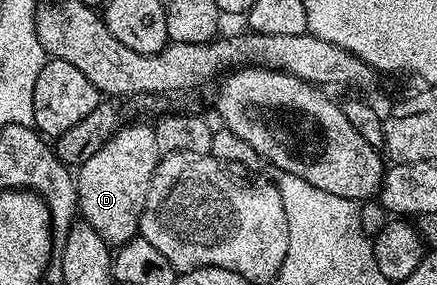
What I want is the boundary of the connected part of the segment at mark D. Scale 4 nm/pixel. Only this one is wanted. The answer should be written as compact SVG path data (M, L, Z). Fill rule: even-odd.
M144 124L125 126L111 136L94 155L79 165L75 173L76 203L83 223L88 224L109 246L119 246L133 240L140 230L142 210L146 206L146 194L150 190L152 176L162 154L158 150L155 127Z

